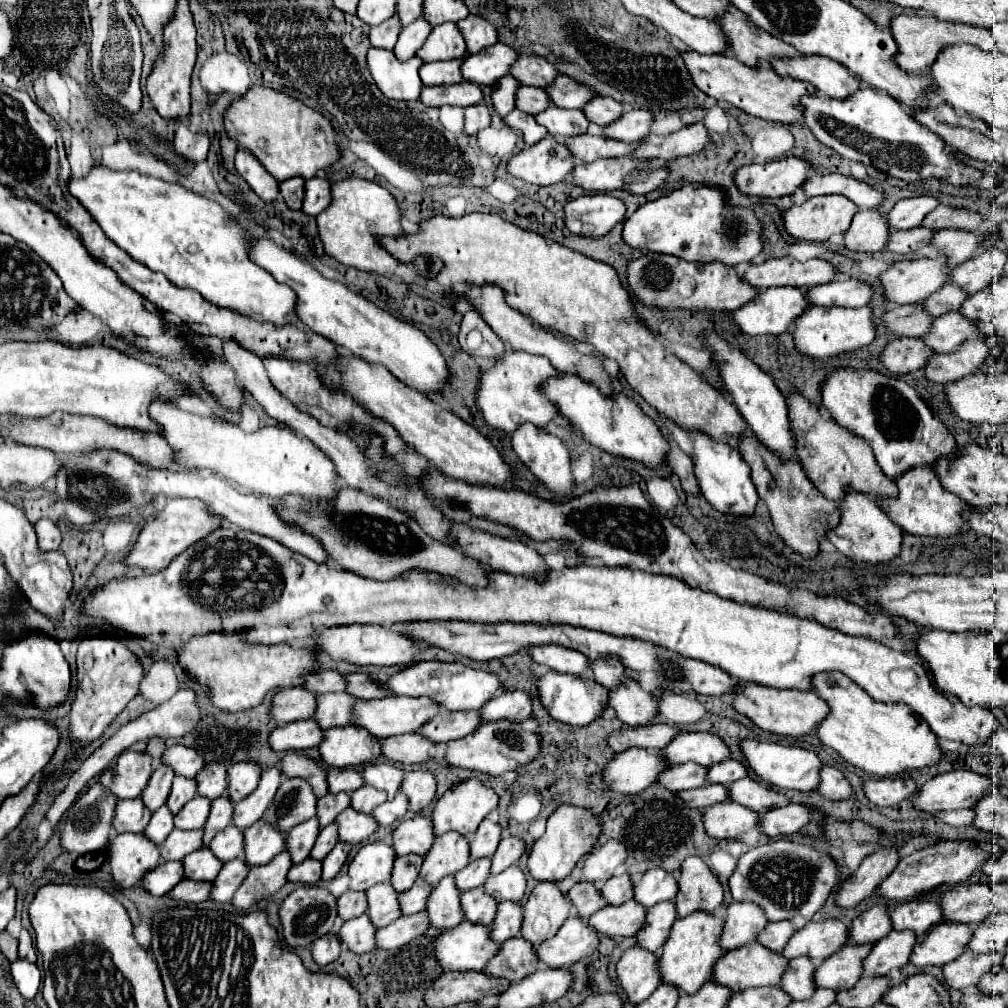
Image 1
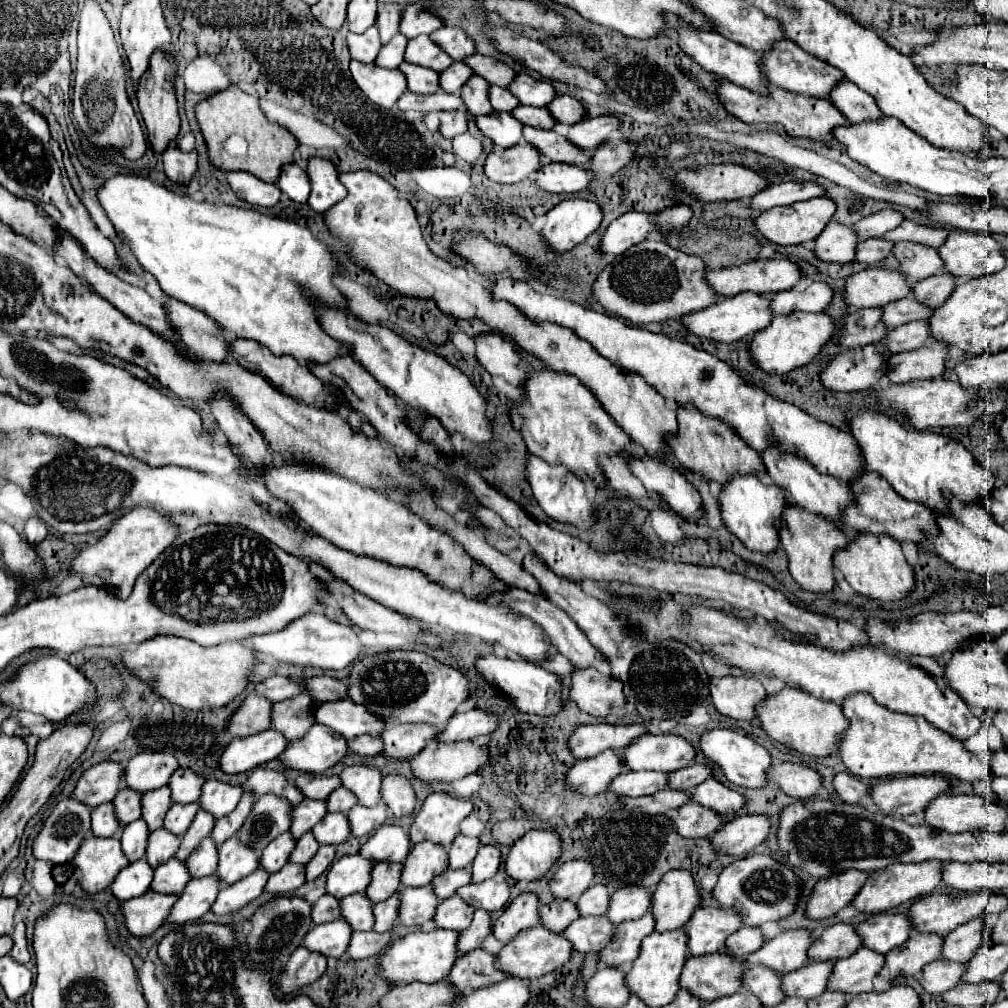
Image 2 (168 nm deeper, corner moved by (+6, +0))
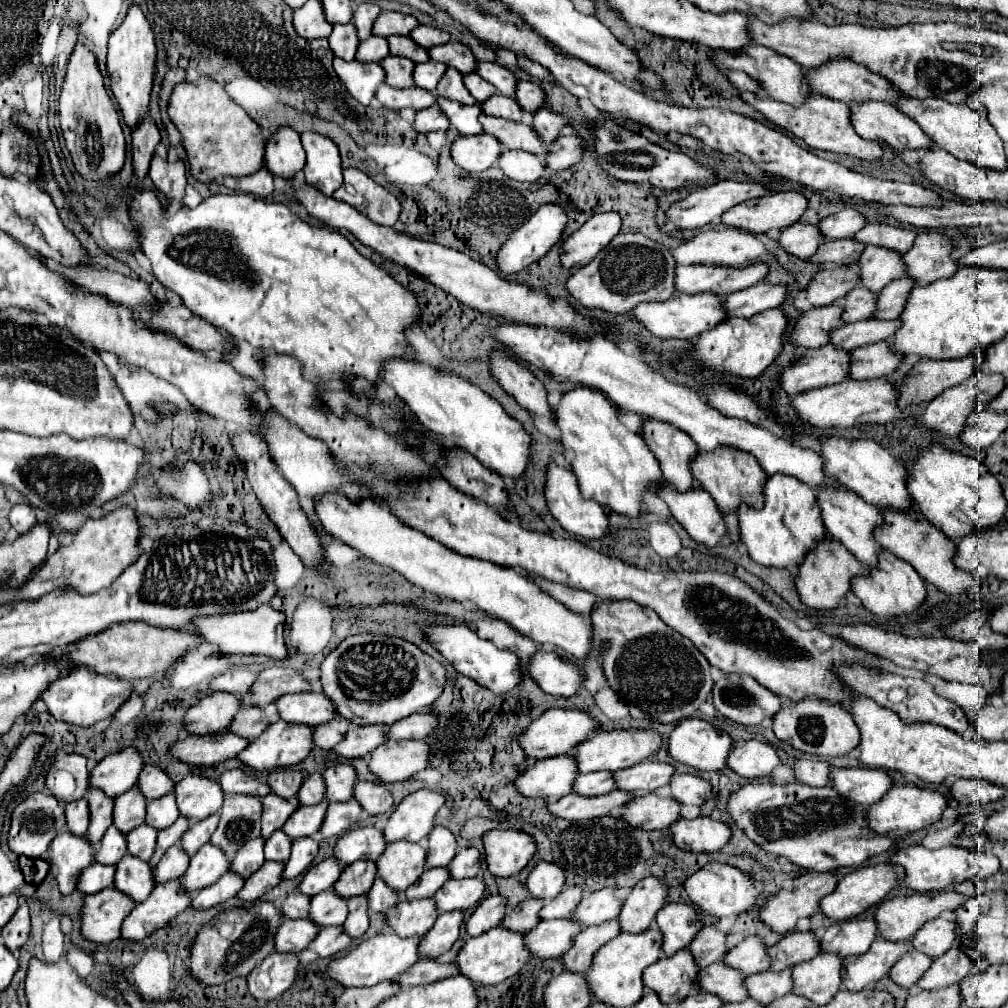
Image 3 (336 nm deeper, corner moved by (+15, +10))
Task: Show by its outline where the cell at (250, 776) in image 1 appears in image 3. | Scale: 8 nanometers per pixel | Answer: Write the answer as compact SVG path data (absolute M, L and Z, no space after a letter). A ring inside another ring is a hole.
M188 775L176 783L176 801L182 815L188 819L206 819L212 813L220 811L224 791L218 781L212 781L202 775Z

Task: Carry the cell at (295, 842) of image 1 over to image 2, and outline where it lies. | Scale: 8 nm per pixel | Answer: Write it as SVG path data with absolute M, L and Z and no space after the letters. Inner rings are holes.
M289 833L279 835L277 839L273 839L273 843L269 843L261 857L259 857L259 867L265 869L267 873L275 873L279 871L287 861L289 861L289 851L293 851L293 839L289 839Z

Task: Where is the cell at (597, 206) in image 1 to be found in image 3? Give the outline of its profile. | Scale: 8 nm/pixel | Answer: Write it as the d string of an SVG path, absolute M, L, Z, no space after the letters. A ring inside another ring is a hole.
M556 203L542 205L520 229L516 229L508 237L508 241L498 251L498 267L500 267L500 271L502 273L516 273L516 271L528 267L530 263L538 261L540 257L544 257L560 241L566 225L568 225L568 213L566 213L566 209L562 205L556 205Z

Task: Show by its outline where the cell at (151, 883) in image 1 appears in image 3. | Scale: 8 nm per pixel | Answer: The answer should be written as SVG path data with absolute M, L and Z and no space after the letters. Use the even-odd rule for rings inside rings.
M92 863L88 869L80 873L78 889L90 895L90 893L98 893L104 887L114 887L114 875L116 875L116 865Z

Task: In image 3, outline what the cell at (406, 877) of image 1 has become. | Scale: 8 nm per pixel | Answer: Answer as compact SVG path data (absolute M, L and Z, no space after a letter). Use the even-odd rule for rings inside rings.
M354 861L352 865L348 865L342 871L334 889L344 899L354 897L354 895L364 895L372 887L372 881L376 879L376 873L378 873L378 869L376 869L374 861Z

